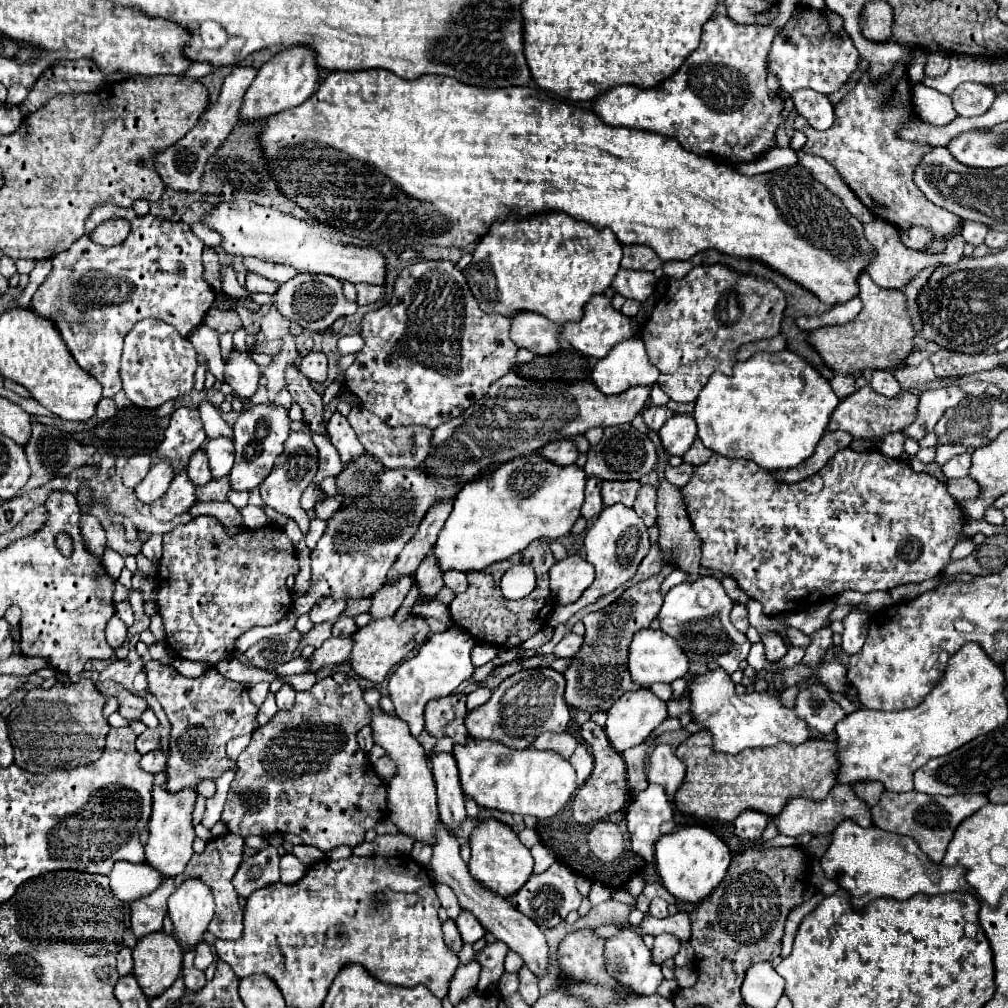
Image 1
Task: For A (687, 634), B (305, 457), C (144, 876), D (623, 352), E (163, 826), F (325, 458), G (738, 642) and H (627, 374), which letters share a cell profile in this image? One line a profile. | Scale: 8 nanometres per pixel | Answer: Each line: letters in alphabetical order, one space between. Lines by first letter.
A G
B
C
D H
E
F

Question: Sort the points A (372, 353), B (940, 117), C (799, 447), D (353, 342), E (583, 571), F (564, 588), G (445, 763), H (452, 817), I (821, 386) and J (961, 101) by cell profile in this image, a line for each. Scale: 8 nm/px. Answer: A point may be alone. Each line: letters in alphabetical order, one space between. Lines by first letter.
A
B
C I
D
E F
G H
J

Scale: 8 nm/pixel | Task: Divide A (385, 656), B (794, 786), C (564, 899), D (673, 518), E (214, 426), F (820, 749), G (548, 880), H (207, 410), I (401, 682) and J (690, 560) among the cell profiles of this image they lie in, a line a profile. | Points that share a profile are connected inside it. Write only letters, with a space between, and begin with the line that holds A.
A
B F
C G
D J
E H
I

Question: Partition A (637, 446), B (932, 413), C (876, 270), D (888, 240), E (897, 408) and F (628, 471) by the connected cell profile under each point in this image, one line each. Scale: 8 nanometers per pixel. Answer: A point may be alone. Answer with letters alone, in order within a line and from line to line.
A F
B
C D
E

